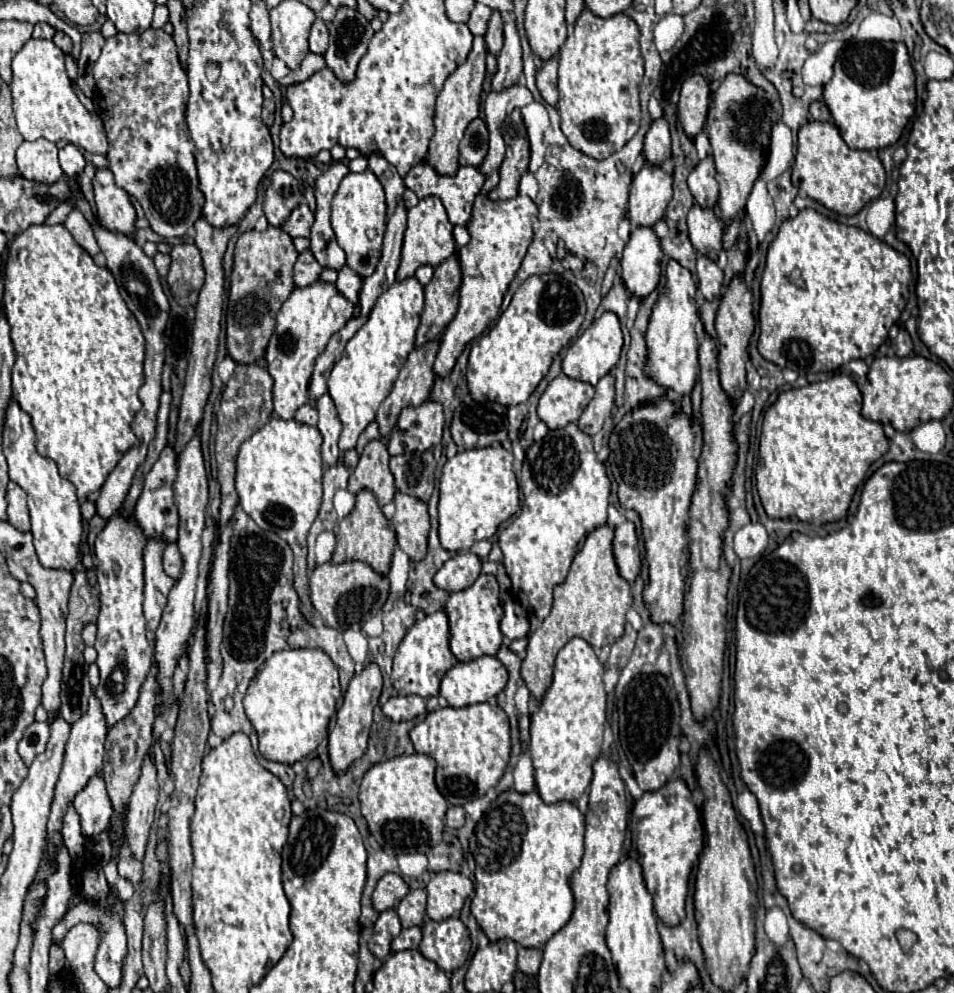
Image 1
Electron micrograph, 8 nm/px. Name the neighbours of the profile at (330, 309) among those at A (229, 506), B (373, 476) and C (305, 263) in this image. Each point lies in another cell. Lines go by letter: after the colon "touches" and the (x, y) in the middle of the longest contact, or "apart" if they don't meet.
A: touches (271, 387)
B: apart
C: touches (308, 285)

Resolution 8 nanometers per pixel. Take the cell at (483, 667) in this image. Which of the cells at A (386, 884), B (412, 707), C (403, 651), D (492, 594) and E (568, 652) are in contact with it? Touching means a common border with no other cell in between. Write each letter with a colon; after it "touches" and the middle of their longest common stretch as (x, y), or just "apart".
A: apart
B: apart
C: touches (444, 675)
D: touches (477, 657)
E: apart

